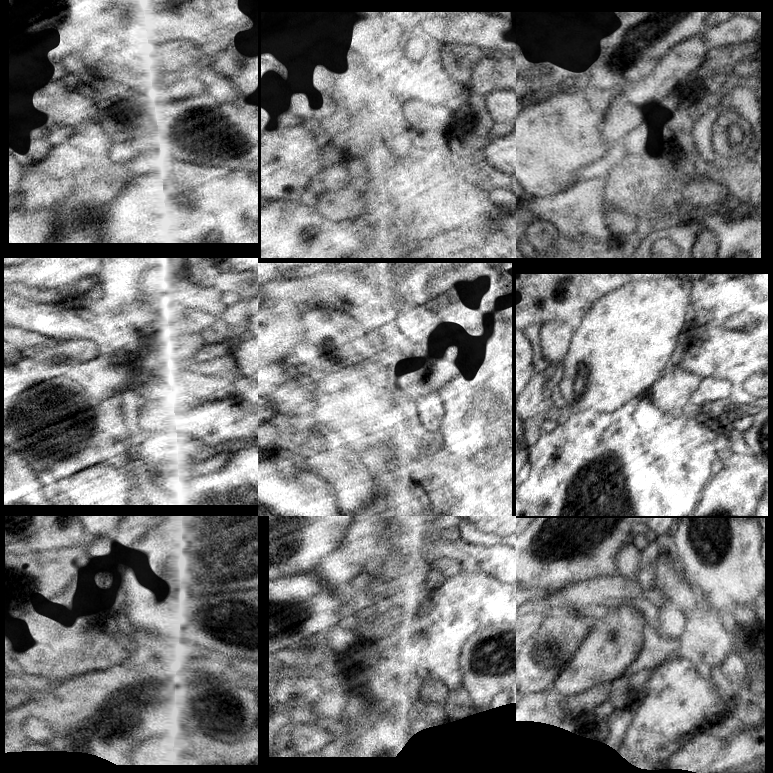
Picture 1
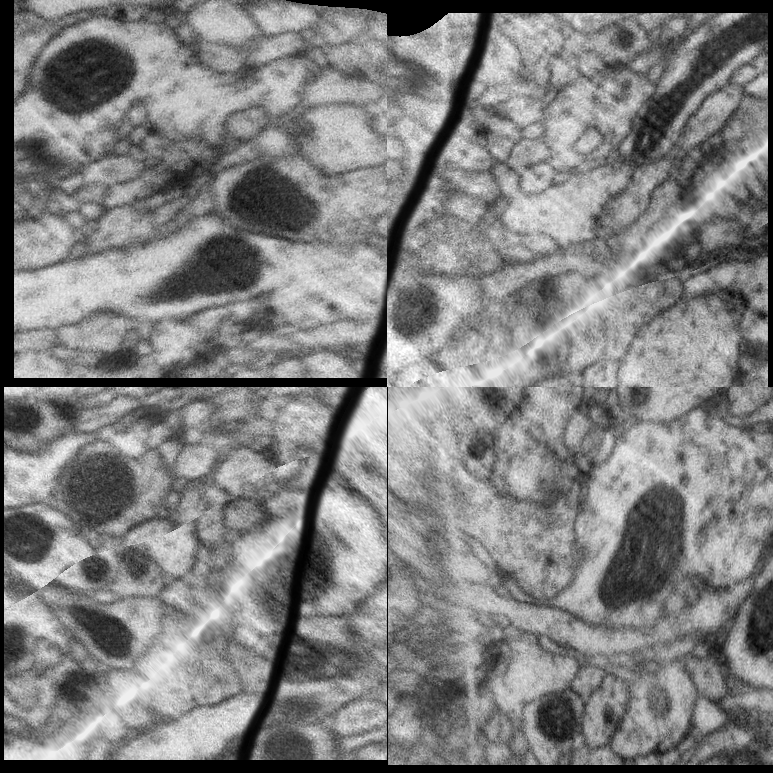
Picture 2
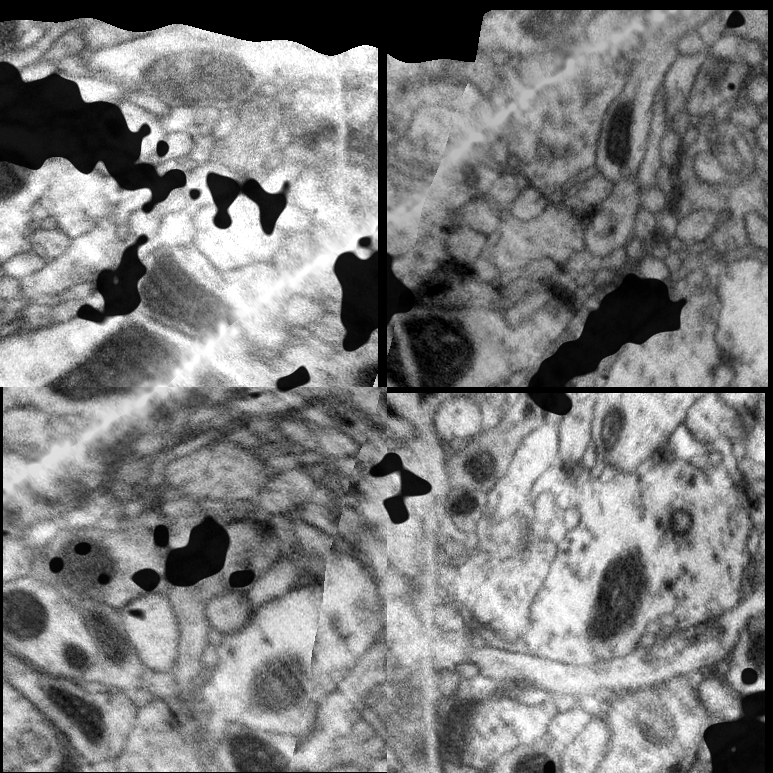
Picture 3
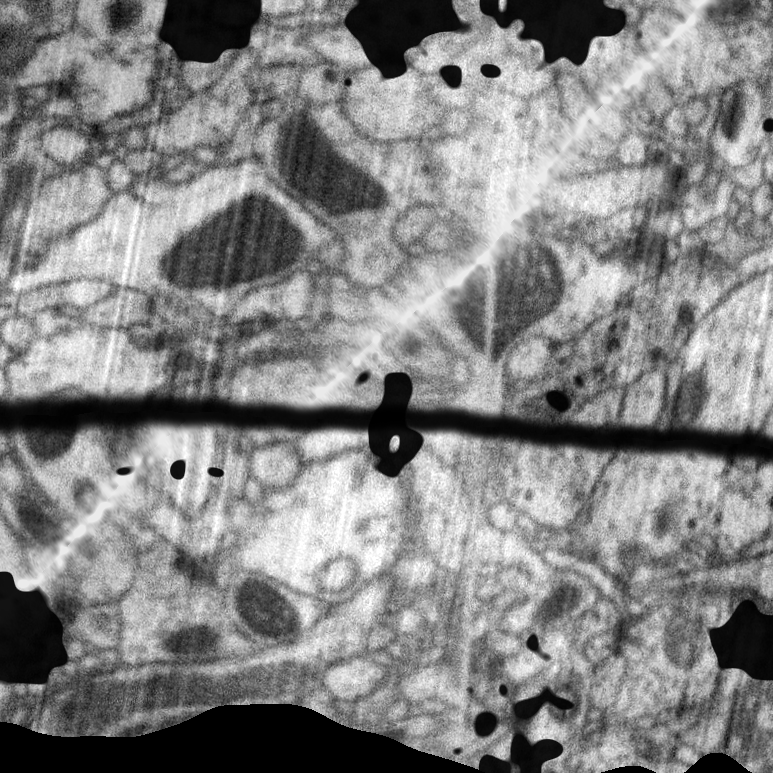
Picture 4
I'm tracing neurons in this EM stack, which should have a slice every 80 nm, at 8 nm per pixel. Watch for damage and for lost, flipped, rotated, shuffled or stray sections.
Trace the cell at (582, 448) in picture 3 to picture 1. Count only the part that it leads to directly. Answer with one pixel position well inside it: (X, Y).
(555, 337)

